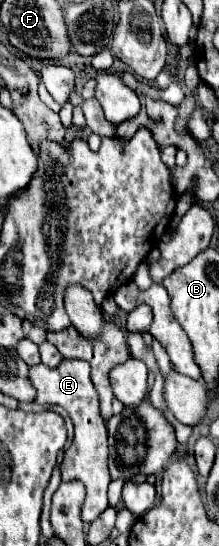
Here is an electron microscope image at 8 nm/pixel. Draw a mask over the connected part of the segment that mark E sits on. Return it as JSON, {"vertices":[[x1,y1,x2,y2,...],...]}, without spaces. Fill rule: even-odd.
{"vertices":[[62,360,56,368,36,364,30,368,30,382,38,390,38,404,56,404,62,406,74,426,74,440,72,446,66,450,62,466,64,476,78,478,86,486,86,498,82,504,82,522,88,524,108,508,106,490,110,484,110,474,106,468,108,460,108,440,106,440,106,422,98,412,98,394,94,392,90,380,90,364,82,360]]}

